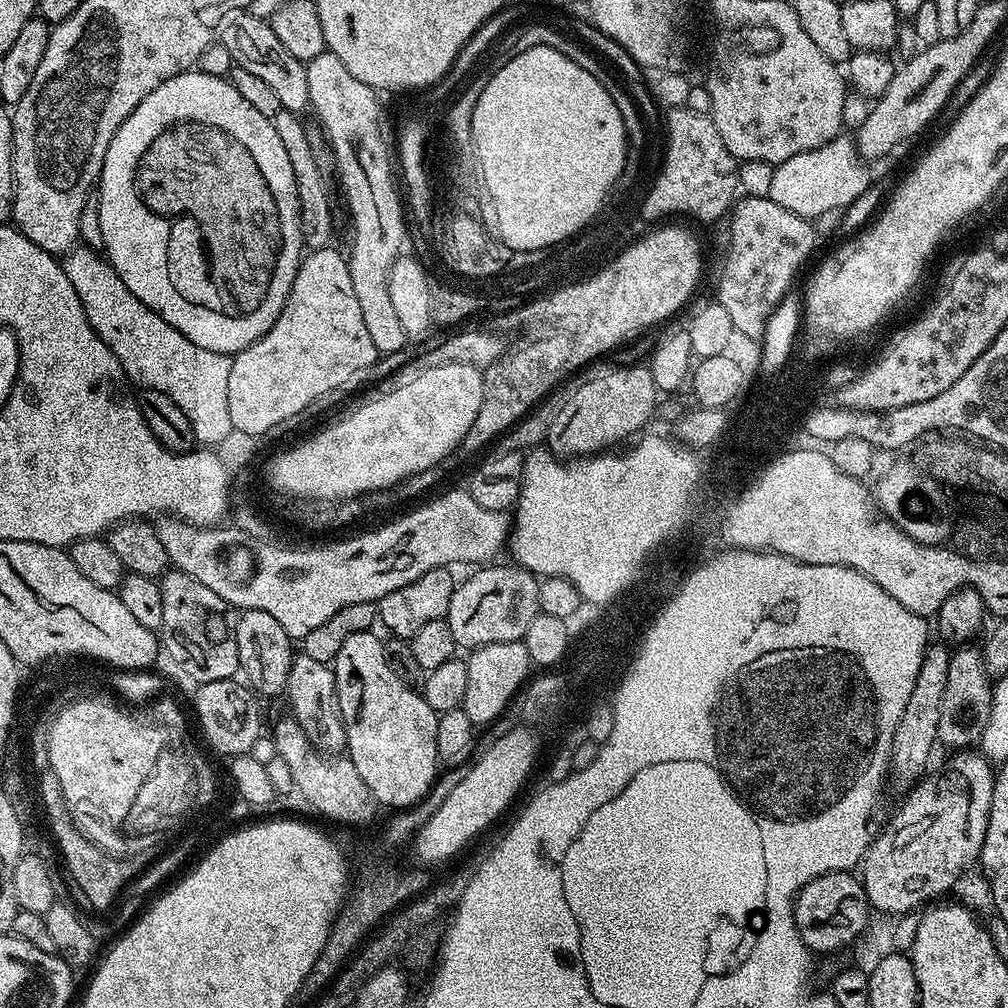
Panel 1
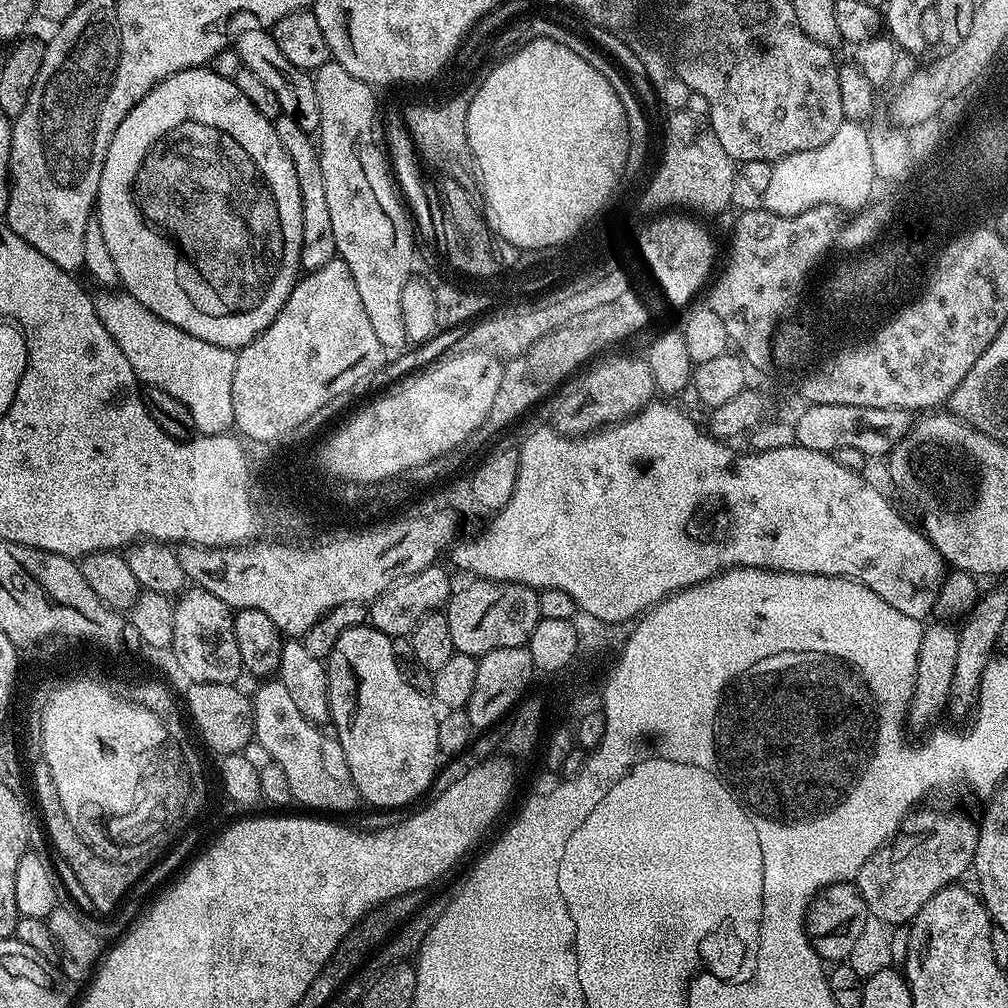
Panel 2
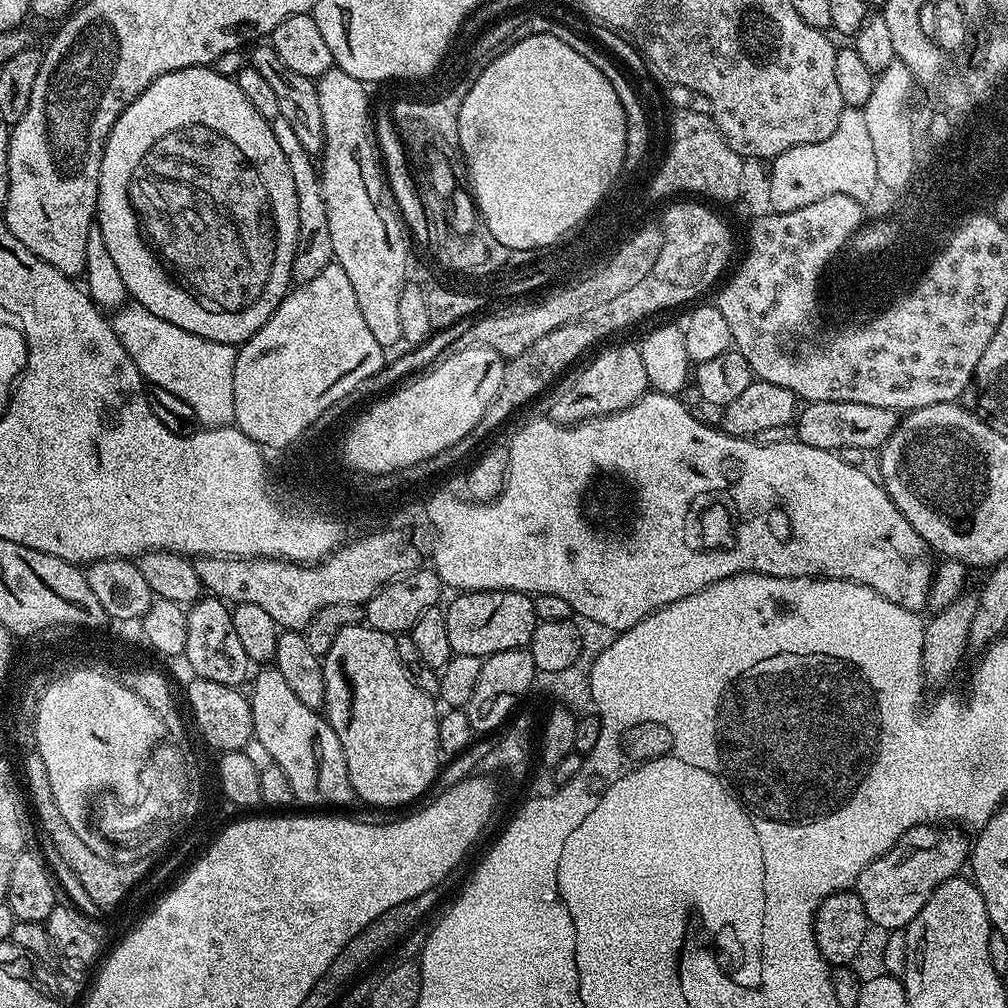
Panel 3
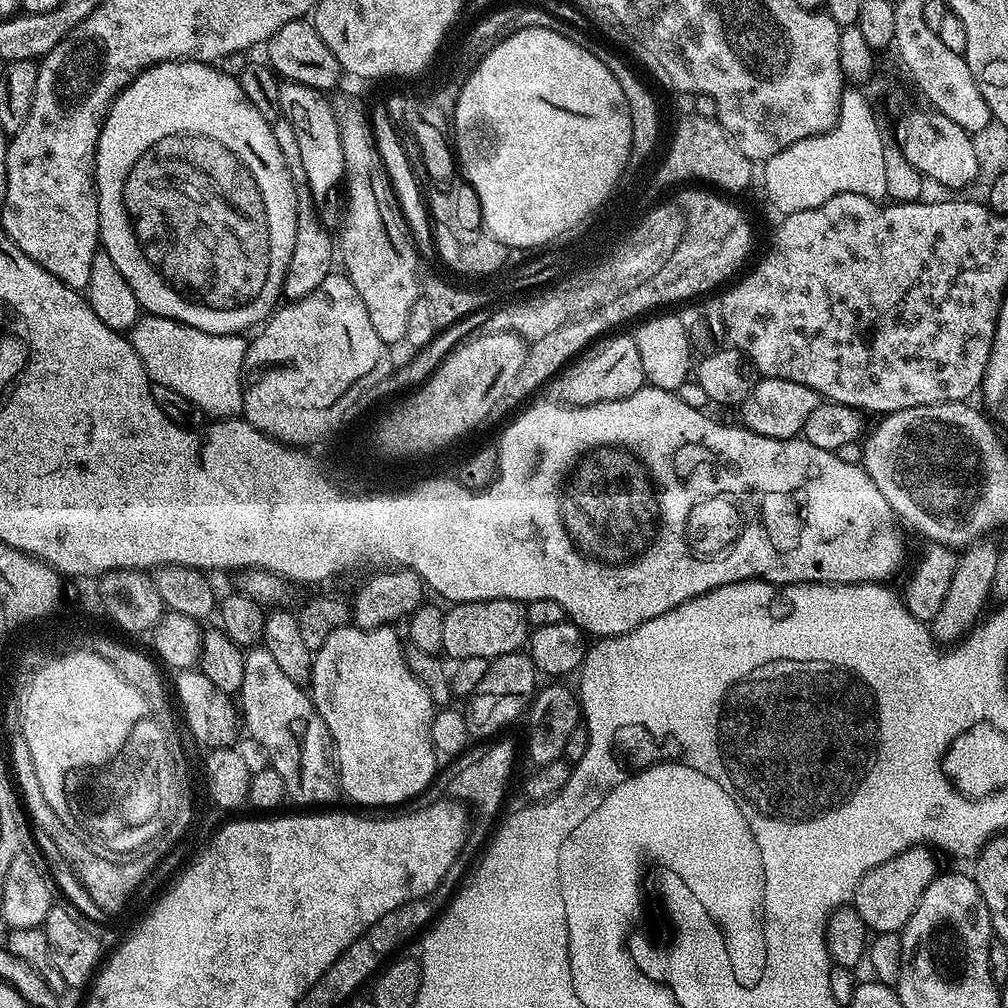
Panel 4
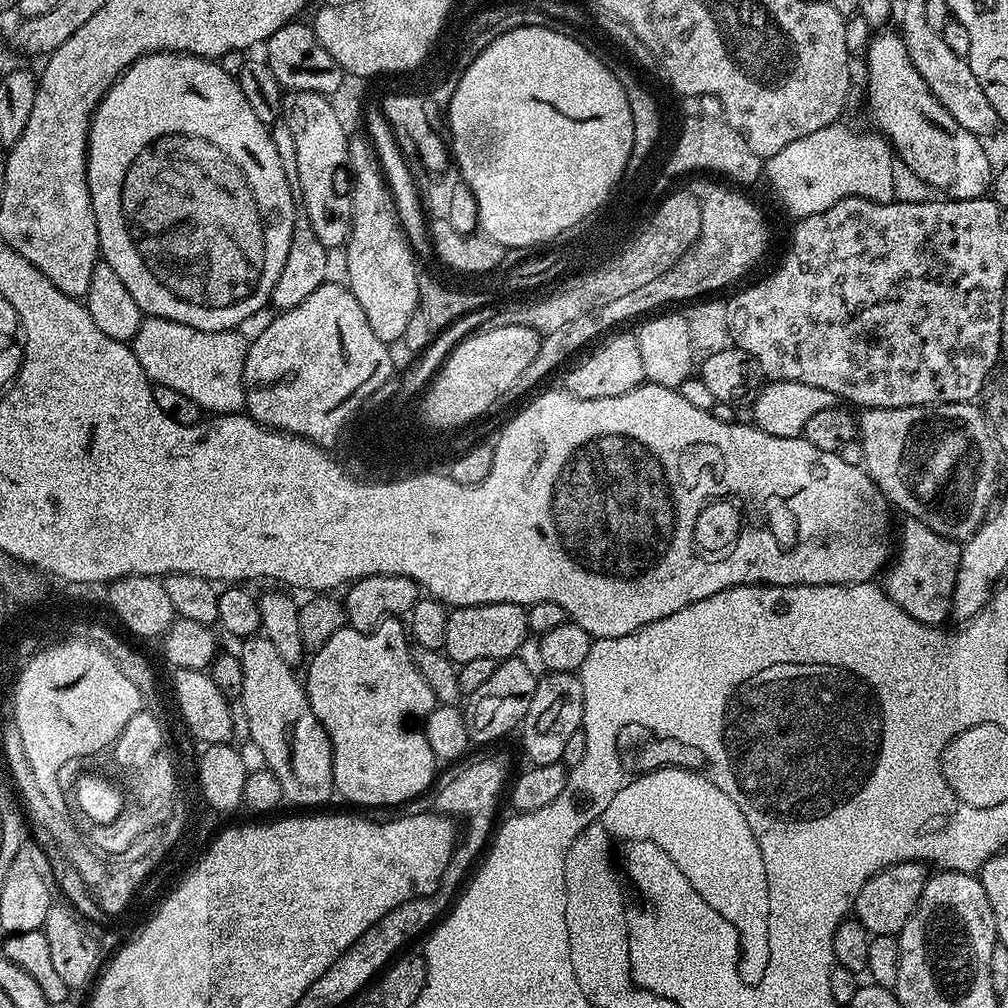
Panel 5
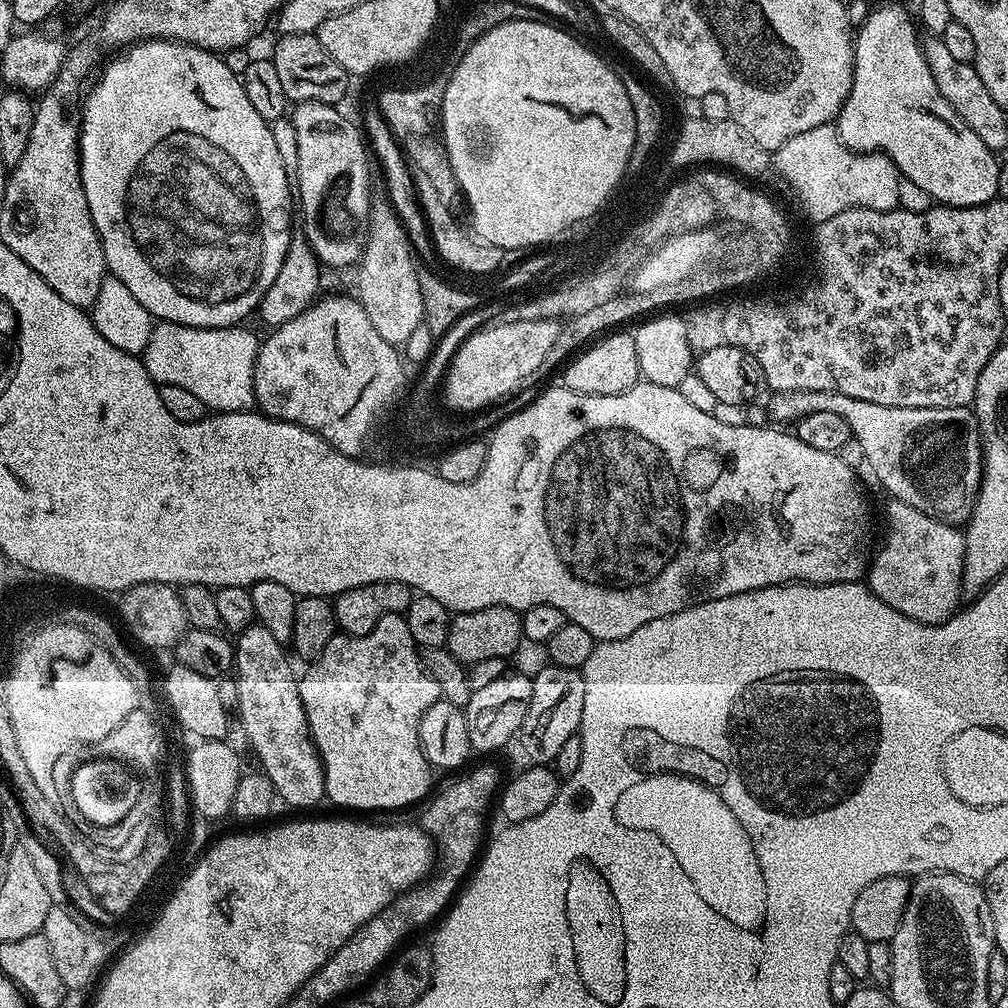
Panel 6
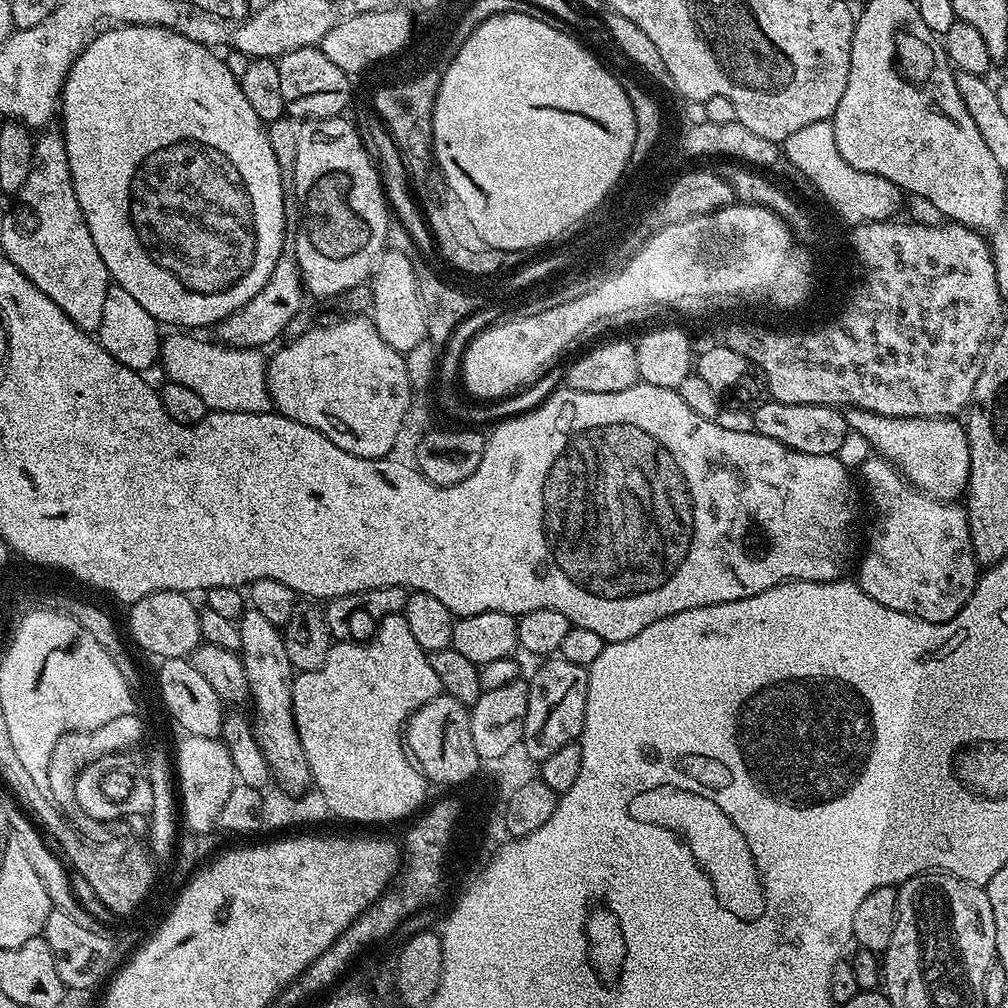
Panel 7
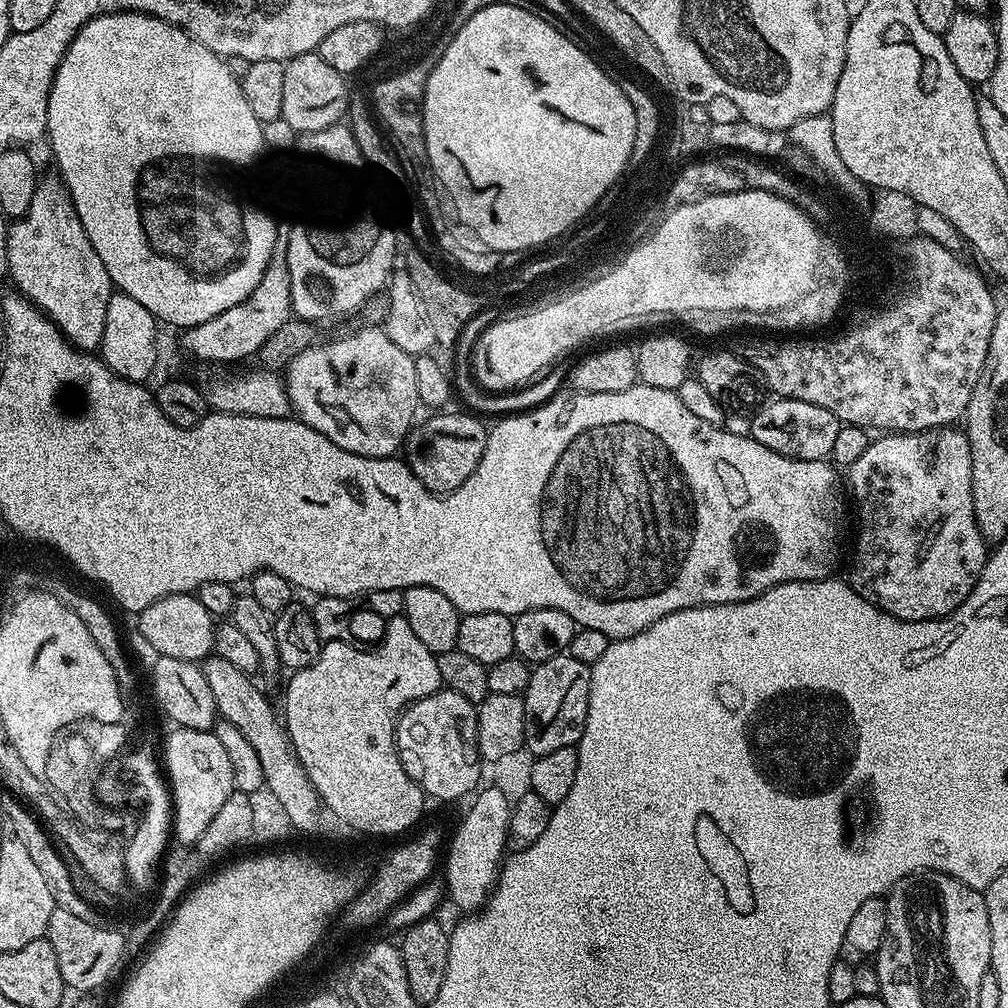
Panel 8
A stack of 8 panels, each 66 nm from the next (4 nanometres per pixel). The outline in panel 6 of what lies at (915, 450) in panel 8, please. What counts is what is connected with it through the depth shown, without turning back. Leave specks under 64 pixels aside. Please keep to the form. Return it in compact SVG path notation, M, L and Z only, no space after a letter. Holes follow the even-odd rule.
M893 499L888 508L888 529L884 532L884 541L880 549L875 549L866 573L867 587L886 606L894 606L898 614L906 614L906 618L914 618L923 624L945 624L955 616L962 604L964 596L964 555L966 542L964 533L955 524L947 524L938 518L928 516L914 506Z

